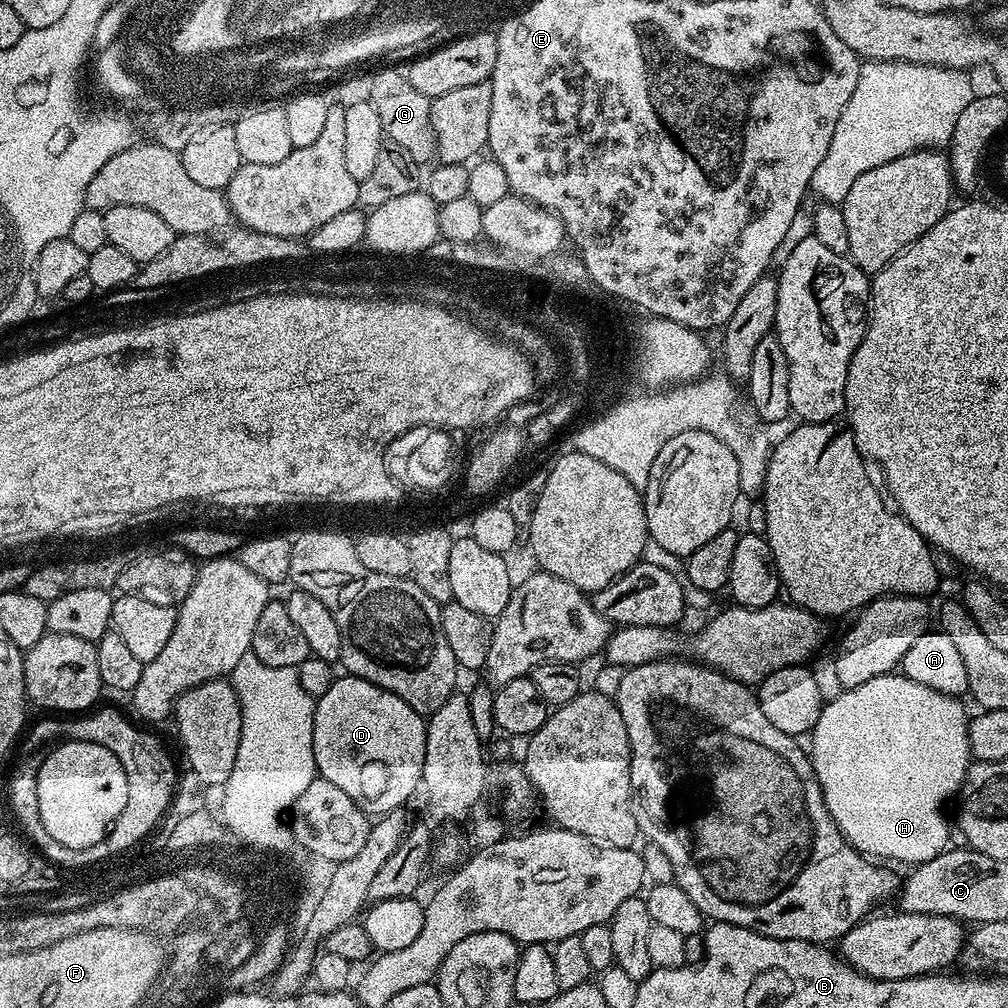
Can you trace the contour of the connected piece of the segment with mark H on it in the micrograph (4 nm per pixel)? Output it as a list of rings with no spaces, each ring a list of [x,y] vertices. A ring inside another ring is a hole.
[[[889,674],[870,678],[870,682],[862,682],[862,686],[846,688],[838,694],[838,698],[825,703],[822,714],[818,722],[812,727],[811,734],[814,738],[814,750],[810,754],[812,769],[816,771],[816,777],[820,783],[820,789],[824,791],[824,801],[834,818],[834,822],[840,827],[840,832],[844,839],[856,849],[857,852],[869,857],[879,858],[884,862],[897,860],[900,864],[915,866],[925,864],[932,860],[938,853],[945,851],[948,845],[948,832],[950,820],[944,817],[944,803],[948,799],[955,797],[959,793],[960,787],[964,784],[964,779],[968,773],[974,757],[970,738],[968,737],[969,713],[964,713],[961,701],[955,696],[947,696],[938,690],[930,690],[930,686],[922,686],[914,682],[903,674]]]

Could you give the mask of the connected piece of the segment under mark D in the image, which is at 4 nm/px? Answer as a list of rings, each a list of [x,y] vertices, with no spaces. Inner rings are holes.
[[[351,674],[337,675],[315,706],[314,762],[319,779],[334,782],[373,817],[403,809],[424,774],[425,717],[393,692]]]

